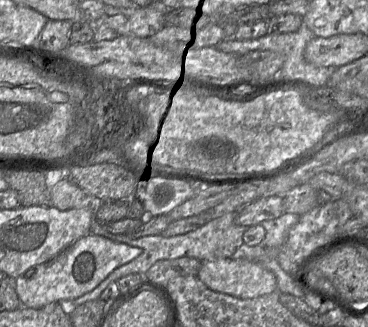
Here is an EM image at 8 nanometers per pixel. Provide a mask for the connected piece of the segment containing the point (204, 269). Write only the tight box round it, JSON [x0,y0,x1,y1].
[198,257,277,299]

